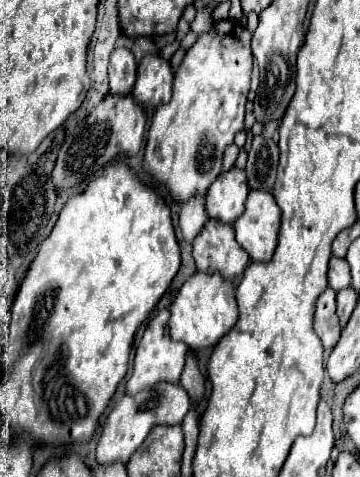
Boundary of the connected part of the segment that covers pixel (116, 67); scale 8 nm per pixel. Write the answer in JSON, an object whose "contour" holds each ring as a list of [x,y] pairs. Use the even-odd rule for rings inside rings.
{"contour":[[[115,48],[109,64],[111,94],[131,94],[137,80],[137,62],[127,48]]]}

